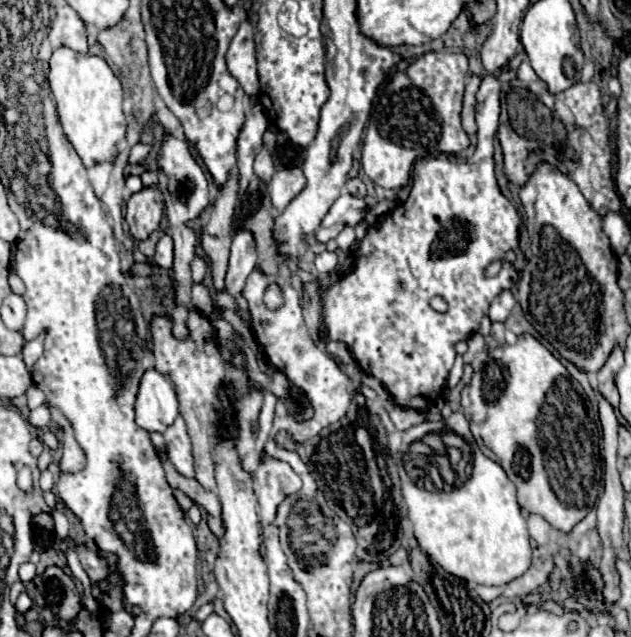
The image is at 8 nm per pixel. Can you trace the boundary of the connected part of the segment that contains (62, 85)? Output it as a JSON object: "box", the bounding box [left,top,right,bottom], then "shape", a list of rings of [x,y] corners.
{"box":[47,47,127,165],"shape":[[[59,47],[49,59],[47,79],[57,101],[63,131],[81,161],[85,165],[93,165],[97,161],[111,159],[115,145],[125,137],[127,121],[121,109],[123,89],[107,61],[97,55],[81,55],[69,47]]]}

